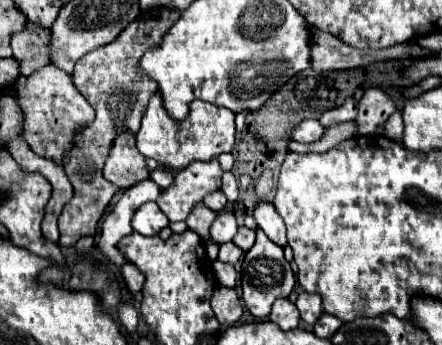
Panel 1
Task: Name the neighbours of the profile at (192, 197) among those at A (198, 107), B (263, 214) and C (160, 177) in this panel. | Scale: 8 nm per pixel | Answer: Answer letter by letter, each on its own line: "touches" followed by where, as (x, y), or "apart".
A: touches (195, 161)
B: apart
C: touches (170, 183)

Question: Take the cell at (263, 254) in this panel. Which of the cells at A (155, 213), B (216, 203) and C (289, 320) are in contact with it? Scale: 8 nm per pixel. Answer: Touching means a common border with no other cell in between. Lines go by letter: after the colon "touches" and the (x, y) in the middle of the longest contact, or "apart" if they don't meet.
A: apart
B: apart
C: touches (273, 304)

